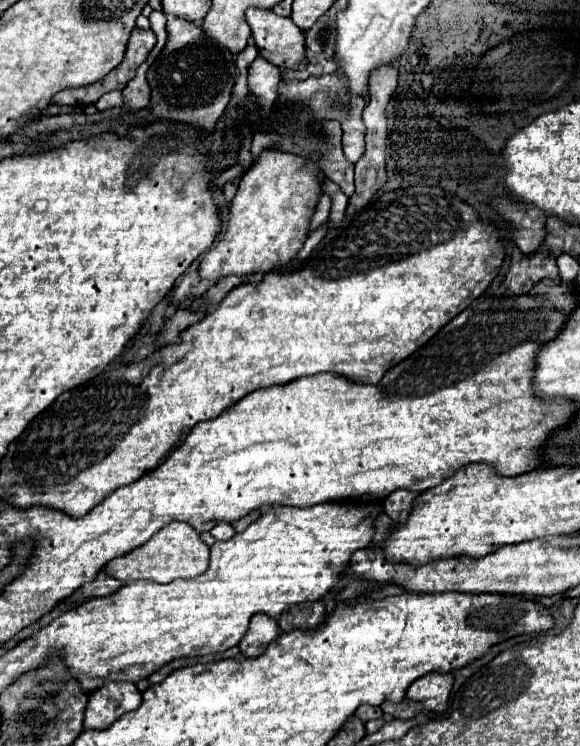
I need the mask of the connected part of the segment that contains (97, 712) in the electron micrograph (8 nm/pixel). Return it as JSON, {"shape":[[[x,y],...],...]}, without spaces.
{"shape":[[[107,682],[89,696],[85,710],[87,730],[105,730],[125,712],[141,706],[141,692],[133,682]]]}

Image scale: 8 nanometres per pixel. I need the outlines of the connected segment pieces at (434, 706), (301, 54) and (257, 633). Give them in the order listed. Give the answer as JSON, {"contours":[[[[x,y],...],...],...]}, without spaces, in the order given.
{"contours":[[[[431,672],[417,678],[409,690],[407,698],[421,702],[425,710],[443,714],[448,709],[450,692],[453,687],[453,674]]],[[[249,8],[245,12],[245,20],[261,56],[267,62],[279,68],[305,70],[305,36],[291,18],[277,16],[271,10]]],[[[255,614],[251,618],[251,626],[247,634],[241,638],[239,648],[245,658],[257,658],[265,652],[267,644],[273,642],[273,638],[279,636],[279,624],[275,618],[267,614]]]]}

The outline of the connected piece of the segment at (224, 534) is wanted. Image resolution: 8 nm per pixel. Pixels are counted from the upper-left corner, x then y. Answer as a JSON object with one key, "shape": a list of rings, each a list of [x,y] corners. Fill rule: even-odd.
{"shape":[[[217,524],[213,530],[211,530],[211,536],[215,538],[215,540],[229,540],[229,538],[233,538],[235,536],[235,530],[233,530],[233,526],[231,524]]]}

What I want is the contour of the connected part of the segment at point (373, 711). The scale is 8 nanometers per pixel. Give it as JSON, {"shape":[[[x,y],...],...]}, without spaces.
{"shape":[[[363,704],[363,706],[359,706],[355,714],[357,714],[357,716],[359,716],[363,722],[367,722],[367,720],[373,720],[373,718],[381,718],[381,716],[383,716],[381,708],[377,708],[377,706],[369,706],[369,704]]]}

